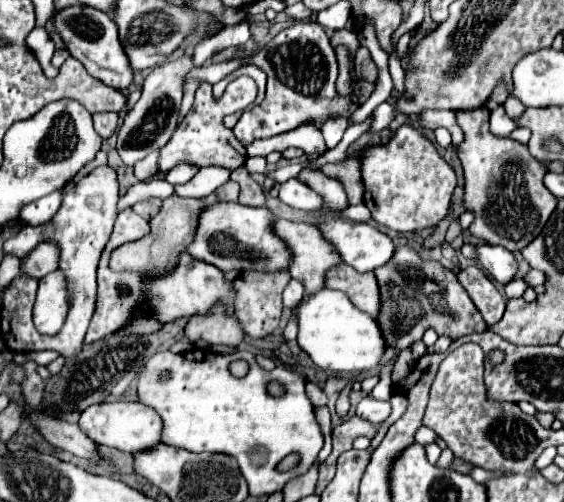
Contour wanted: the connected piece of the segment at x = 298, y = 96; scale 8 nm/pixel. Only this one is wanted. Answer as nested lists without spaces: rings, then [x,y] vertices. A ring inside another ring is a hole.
[[[297,22],[297,24],[281,30],[257,54],[239,56],[239,58],[215,62],[211,66],[195,68],[187,78],[201,78],[209,84],[215,84],[217,80],[235,72],[243,64],[255,64],[267,74],[265,100],[259,106],[255,106],[255,110],[243,112],[239,122],[233,128],[235,136],[239,138],[239,142],[243,146],[247,146],[259,138],[271,138],[271,136],[295,130],[303,124],[313,124],[313,126],[321,128],[327,120],[337,118],[337,116],[349,118],[359,108],[355,94],[341,96],[335,90],[335,82],[339,76],[335,50],[333,50],[325,30],[315,22]]]

